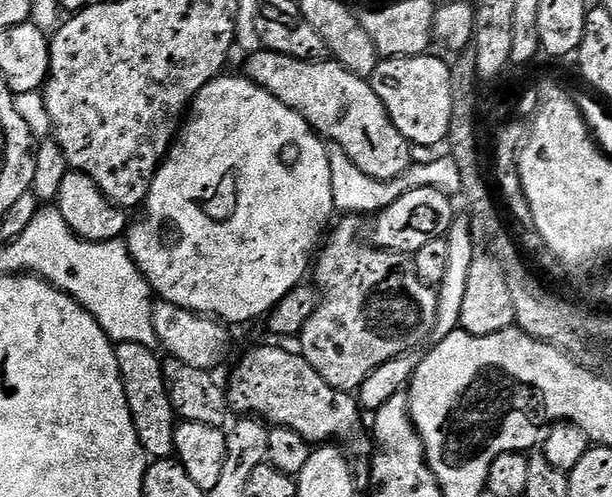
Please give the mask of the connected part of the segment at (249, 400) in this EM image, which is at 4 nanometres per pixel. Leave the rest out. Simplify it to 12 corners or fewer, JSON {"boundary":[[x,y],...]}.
{"boundary":[[253,348],[227,383],[245,418],[311,446],[361,436],[356,395],[296,351]]}

